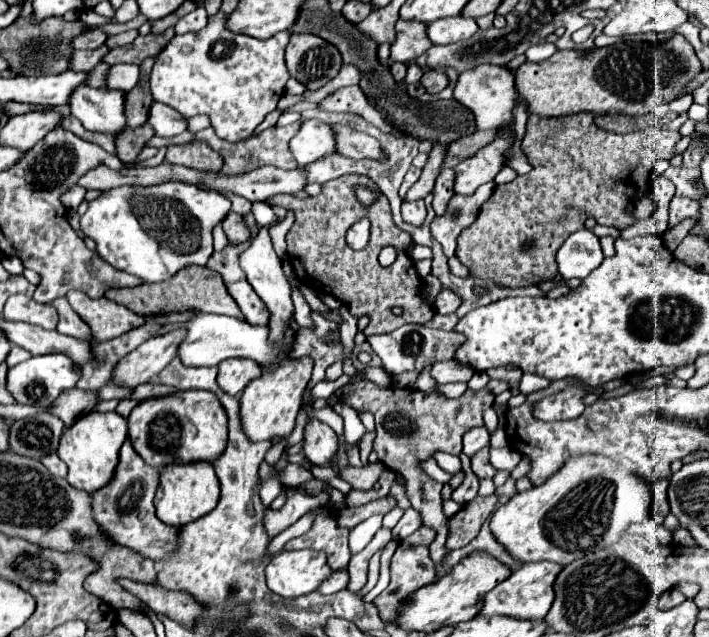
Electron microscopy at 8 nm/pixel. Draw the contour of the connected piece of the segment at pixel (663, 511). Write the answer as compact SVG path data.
M667 480L655 482L651 488L653 488L653 510L655 510L655 520L661 524L663 518L667 516Z

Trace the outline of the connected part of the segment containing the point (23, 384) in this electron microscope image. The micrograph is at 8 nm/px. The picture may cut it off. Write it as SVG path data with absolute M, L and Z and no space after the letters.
M49 354L49 356L31 356L23 364L17 364L9 368L7 374L7 390L19 404L31 404L31 406L49 406L61 390L73 388L79 380L79 370L65 358L65 354Z

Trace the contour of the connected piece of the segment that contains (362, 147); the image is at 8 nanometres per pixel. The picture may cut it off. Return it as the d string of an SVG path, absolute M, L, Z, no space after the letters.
M333 124L333 132L335 132L335 140L337 140L337 150L349 158L385 158L385 154L381 152L381 146L375 138L357 132L349 126L343 124Z

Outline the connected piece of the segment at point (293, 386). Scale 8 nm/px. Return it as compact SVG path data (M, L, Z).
M309 356L303 358L285 358L275 370L263 370L259 378L247 384L241 394L241 420L247 436L251 440L275 440L285 438L295 428L297 412L303 404L305 388L311 380L313 360Z

